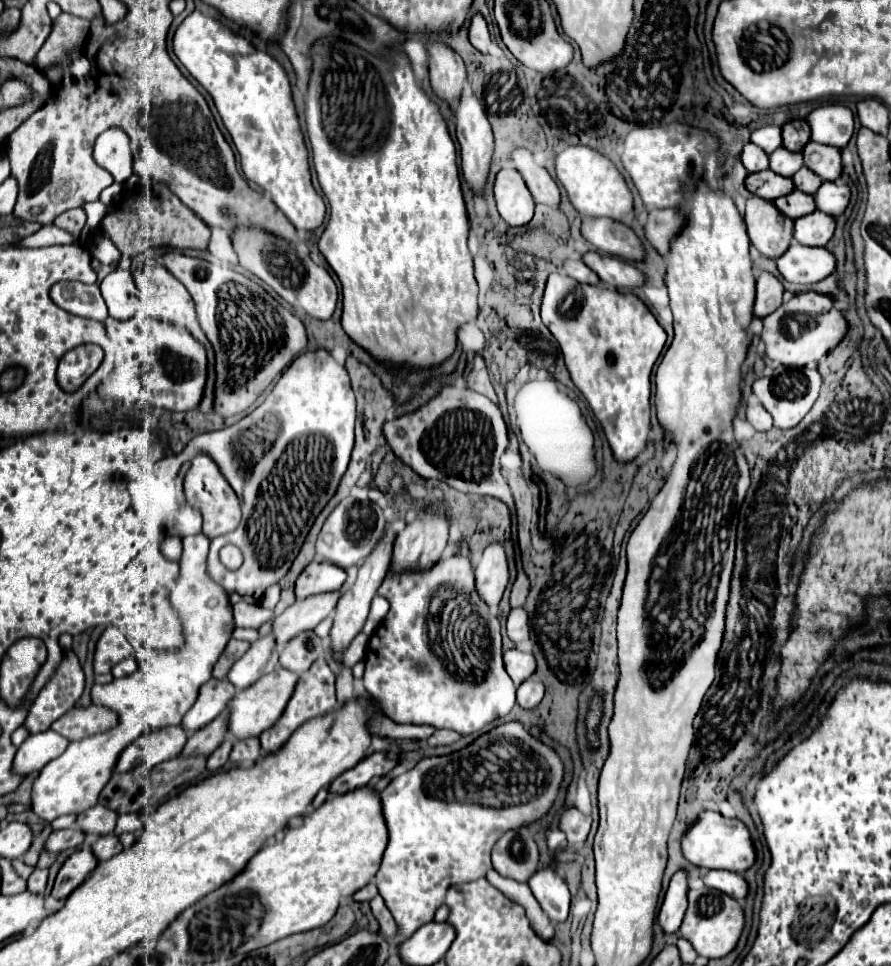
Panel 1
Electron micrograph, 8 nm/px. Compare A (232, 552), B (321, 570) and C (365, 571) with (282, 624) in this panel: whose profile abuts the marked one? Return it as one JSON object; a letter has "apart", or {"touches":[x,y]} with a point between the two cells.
{"A":"apart","B":{"touches":[319,593]},"C":{"touches":[337,601]}}

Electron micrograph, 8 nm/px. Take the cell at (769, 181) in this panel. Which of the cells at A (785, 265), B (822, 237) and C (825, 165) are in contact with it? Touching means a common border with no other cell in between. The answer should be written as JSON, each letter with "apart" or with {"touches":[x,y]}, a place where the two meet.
{"A":"apart","B":"apart","C":"apart"}

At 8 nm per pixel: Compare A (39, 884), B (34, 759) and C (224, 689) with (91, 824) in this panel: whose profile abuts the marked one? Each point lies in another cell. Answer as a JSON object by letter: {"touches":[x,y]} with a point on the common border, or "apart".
{"A":"apart","B":"apart","C":"apart"}

